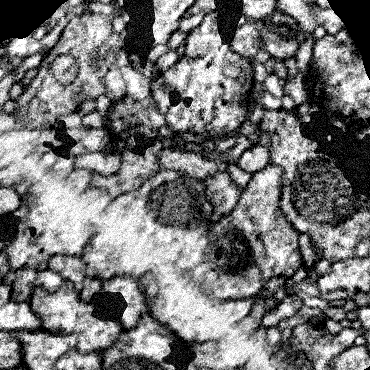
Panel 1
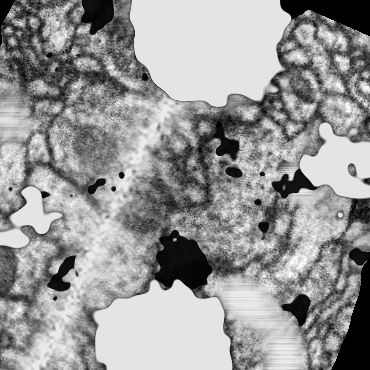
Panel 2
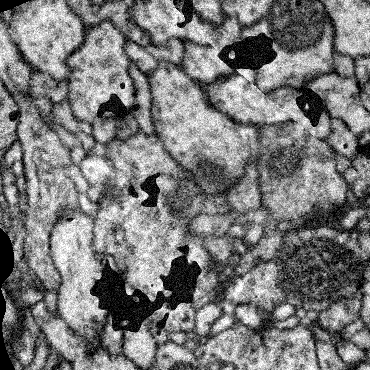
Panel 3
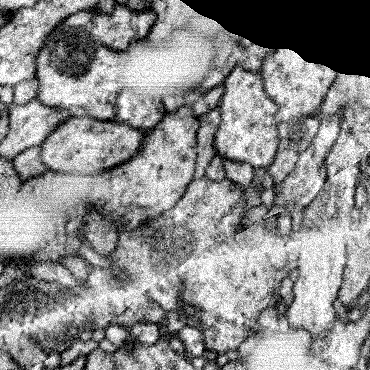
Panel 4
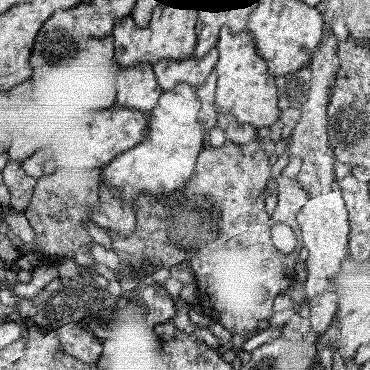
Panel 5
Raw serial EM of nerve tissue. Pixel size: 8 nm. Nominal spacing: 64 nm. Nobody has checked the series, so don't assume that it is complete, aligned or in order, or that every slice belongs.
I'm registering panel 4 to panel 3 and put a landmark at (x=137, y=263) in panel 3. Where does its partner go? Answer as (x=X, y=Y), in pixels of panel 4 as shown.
(x=259, y=284)

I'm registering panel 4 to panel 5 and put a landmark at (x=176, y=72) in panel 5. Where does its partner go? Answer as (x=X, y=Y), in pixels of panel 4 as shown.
(x=184, y=94)

